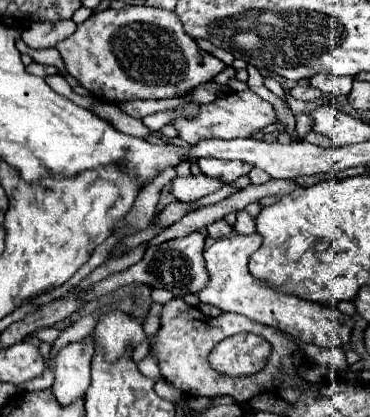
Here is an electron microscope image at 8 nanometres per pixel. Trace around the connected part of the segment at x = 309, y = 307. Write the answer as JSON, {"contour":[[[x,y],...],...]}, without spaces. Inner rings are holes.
{"contour":[[[252,233],[252,235],[232,235],[226,239],[218,239],[212,247],[204,249],[206,271],[210,279],[206,287],[198,291],[200,301],[218,307],[224,313],[240,313],[262,325],[276,327],[284,333],[294,335],[300,341],[314,343],[318,347],[342,347],[342,343],[346,345],[352,331],[352,319],[348,315],[340,313],[332,305],[326,307],[322,303],[314,303],[296,295],[282,293],[278,289],[274,291],[270,285],[256,279],[248,271],[250,253],[254,253],[260,245],[262,245],[262,237],[258,233]]]}

